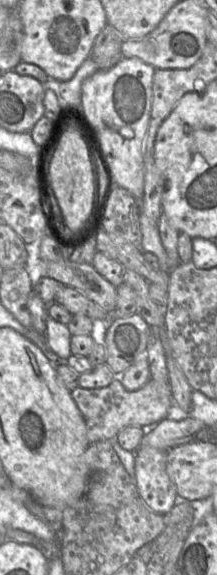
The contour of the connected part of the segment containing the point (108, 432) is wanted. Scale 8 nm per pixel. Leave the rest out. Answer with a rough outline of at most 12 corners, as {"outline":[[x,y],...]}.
{"outline":[[113,379],[78,386],[71,396],[89,444],[128,426],[145,434],[165,419],[169,382],[136,391]]}

